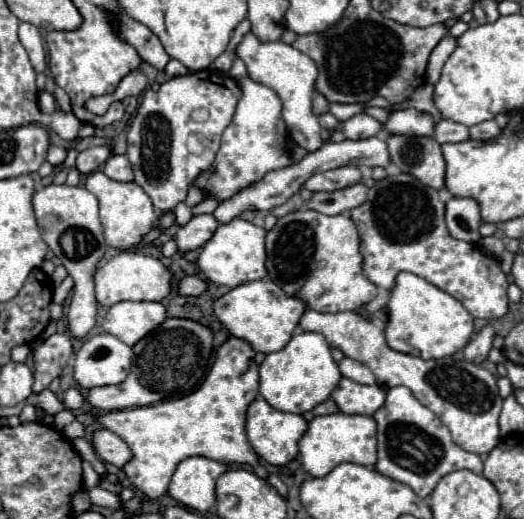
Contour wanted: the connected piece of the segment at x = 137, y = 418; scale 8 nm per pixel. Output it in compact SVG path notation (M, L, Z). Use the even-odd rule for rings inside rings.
M229 336L219 348L217 348L217 358L203 380L203 384L191 392L189 396L183 396L181 400L167 400L151 406L141 406L141 408L129 408L129 410L113 410L107 414L97 414L97 420L101 422L103 428L111 430L117 434L121 440L125 440L133 452L133 460L125 464L125 474L133 482L135 488L139 488L143 494L149 498L159 498L167 492L167 486L171 482L171 476L177 468L177 464L189 456L205 456L211 460L219 460L223 464L257 464L257 454L251 450L251 444L245 434L245 414L249 404L257 398L259 394L259 374L257 374L257 364L253 362L255 350L251 344L243 338Z

